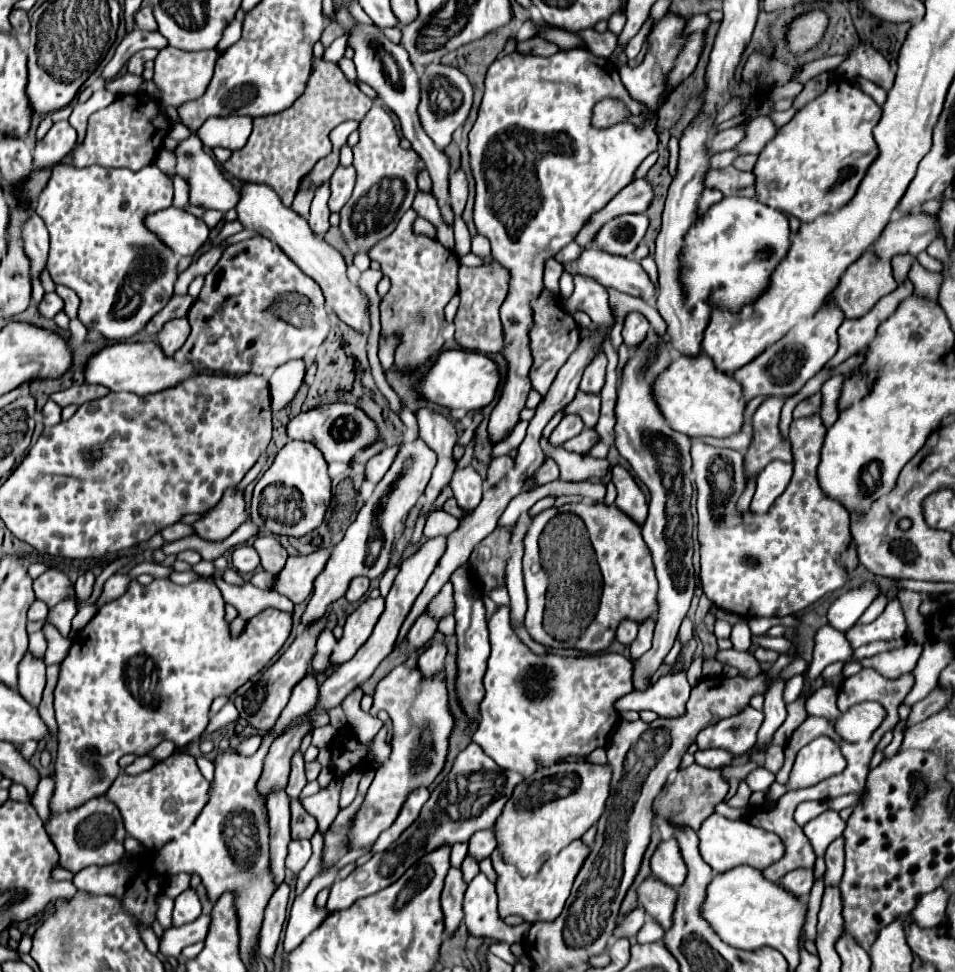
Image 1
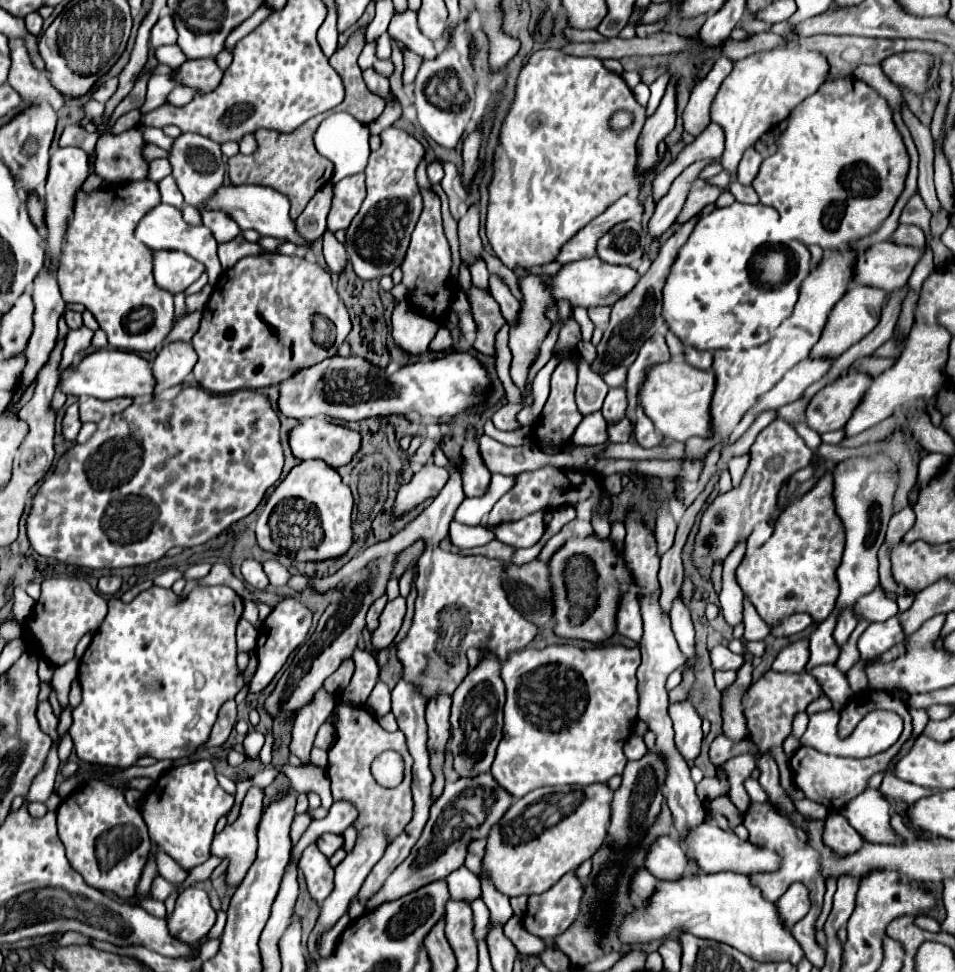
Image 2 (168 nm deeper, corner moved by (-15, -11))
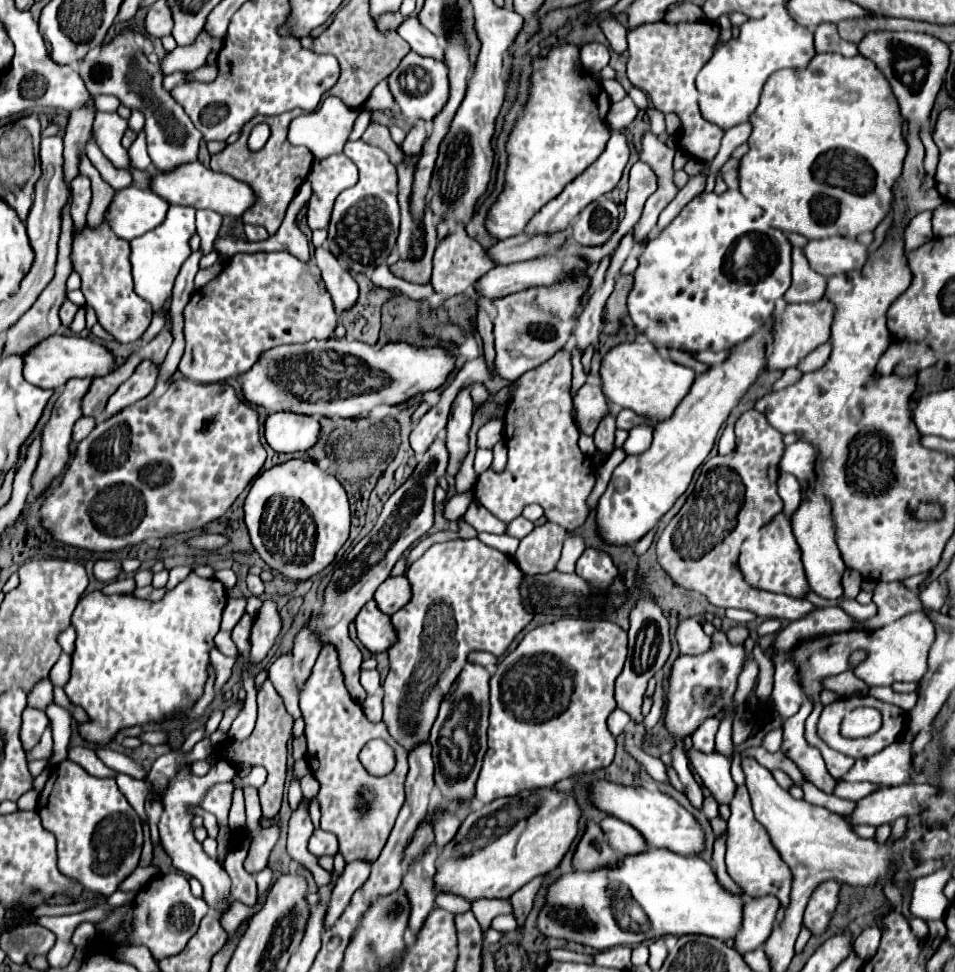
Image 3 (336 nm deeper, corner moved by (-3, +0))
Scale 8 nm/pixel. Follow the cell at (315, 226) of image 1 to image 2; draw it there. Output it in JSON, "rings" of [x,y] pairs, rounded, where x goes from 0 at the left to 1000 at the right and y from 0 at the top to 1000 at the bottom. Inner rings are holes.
{"rings":[[[346,236],[339,238],[337,246],[339,246],[339,266],[341,266],[343,275],[346,275],[346,279],[356,281],[360,277],[360,273],[362,273],[360,252],[352,246],[352,242]]]}

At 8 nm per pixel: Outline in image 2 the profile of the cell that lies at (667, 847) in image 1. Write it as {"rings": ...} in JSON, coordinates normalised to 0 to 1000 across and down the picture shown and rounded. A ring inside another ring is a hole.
{"rings":[[[706,859],[691,861],[676,880],[676,894],[691,906],[708,906],[718,900],[720,882]]]}

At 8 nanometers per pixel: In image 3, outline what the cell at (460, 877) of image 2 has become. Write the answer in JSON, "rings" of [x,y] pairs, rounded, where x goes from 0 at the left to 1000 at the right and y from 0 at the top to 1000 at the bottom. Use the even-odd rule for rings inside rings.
{"rings":[[[459,918],[457,930],[459,930],[459,934],[465,934],[465,936],[469,936],[473,940],[484,940],[484,938],[492,936],[490,926],[482,924],[482,922],[471,922],[471,920],[465,920],[465,918]]]}

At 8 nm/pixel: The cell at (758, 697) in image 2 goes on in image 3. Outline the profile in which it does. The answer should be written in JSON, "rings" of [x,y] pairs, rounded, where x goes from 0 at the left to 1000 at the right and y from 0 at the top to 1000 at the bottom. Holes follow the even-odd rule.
{"rings":[[[892,689],[867,698],[863,706],[875,712],[877,716],[907,716],[909,714],[909,706],[905,708],[905,702],[901,702],[901,698],[896,698]]]}

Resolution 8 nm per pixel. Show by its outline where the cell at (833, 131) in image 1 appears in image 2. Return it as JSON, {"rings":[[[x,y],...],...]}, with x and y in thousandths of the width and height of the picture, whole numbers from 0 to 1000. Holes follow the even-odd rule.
{"rings":[[[896,79],[863,85],[850,100],[842,102],[829,114],[829,122],[815,147],[815,157],[800,164],[787,192],[796,209],[810,213],[819,229],[828,235],[842,252],[875,256],[875,252],[911,242],[932,221],[938,205],[947,197],[953,164],[945,139],[934,124],[934,114],[928,102]]]}

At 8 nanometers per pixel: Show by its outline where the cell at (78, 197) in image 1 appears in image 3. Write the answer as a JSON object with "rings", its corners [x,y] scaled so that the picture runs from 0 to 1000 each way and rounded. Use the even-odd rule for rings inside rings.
{"rings":[[[111,226],[101,237],[94,237],[90,233],[86,239],[77,239],[75,272],[77,272],[77,278],[86,284],[86,300],[90,305],[90,313],[101,319],[103,331],[124,352],[147,350],[147,346],[157,335],[157,329],[161,323],[159,315],[140,300],[134,261],[136,261],[134,249],[121,245],[121,241],[117,241]]]}

